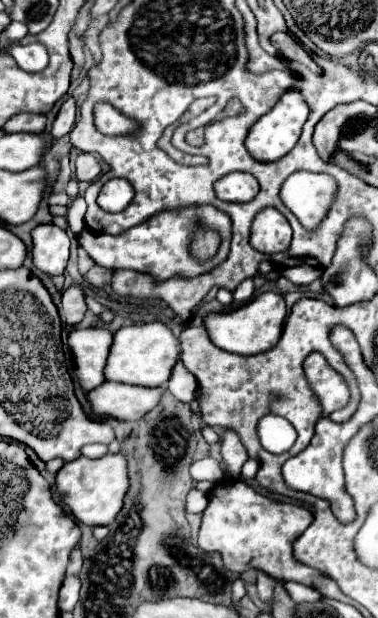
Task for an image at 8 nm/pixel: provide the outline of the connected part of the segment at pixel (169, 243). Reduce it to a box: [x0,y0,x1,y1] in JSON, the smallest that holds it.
[80,205,230,283]

